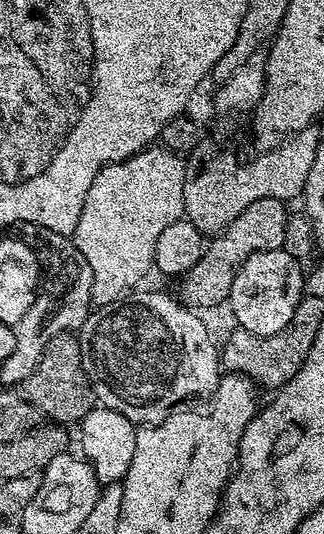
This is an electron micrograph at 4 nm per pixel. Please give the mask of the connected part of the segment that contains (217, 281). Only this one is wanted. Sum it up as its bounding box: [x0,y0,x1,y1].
[183,197,290,311]

